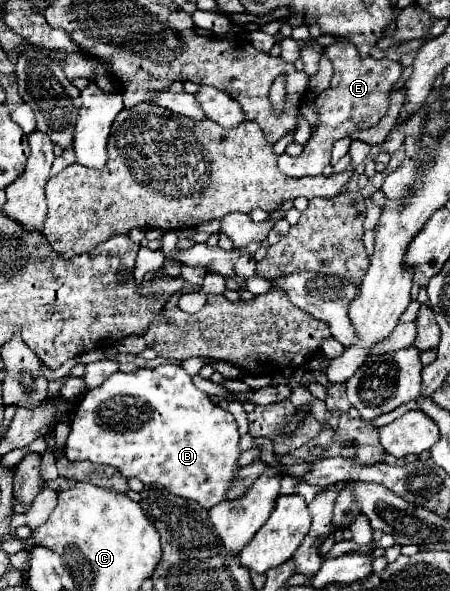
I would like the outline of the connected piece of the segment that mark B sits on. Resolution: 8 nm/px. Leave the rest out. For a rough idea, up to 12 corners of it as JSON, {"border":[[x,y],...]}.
{"border":[[183,367],[117,371],[71,421],[107,463],[207,511],[241,473],[233,415]]}

